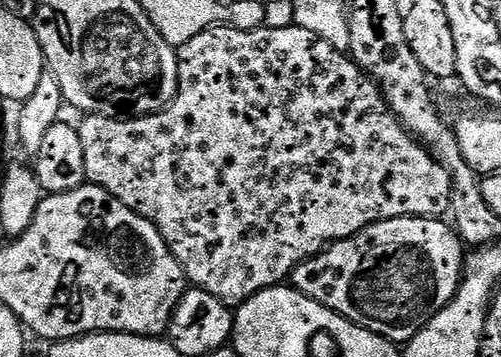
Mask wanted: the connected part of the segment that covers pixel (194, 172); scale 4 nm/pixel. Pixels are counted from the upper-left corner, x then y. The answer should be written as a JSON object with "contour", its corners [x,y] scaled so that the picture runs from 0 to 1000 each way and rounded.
{"contour":[[[441,67],[403,87],[395,101],[387,101],[375,115],[371,126],[357,132],[351,140],[351,165],[355,168],[355,258],[347,269],[343,289],[323,314],[293,319],[281,331],[269,325],[214,331],[202,319],[178,319],[158,333],[162,339],[156,342],[156,361],[164,392],[164,440],[172,445],[172,501],[182,518],[200,521],[212,538],[220,538],[220,549],[228,549],[238,566],[257,577],[275,605],[305,622],[315,639],[323,672],[331,672],[339,706],[347,706],[347,728],[355,728],[355,739],[363,739],[367,776],[375,782],[389,810],[419,818],[419,829],[435,838],[445,857],[475,863],[489,840],[505,835],[515,818],[541,812],[545,801],[561,798],[595,739],[603,739],[613,723],[623,723],[629,711],[641,711],[663,681],[681,678],[715,650],[723,650],[735,633],[770,616],[786,616],[788,611],[878,611],[896,597],[902,574],[902,496],[898,482],[890,471],[882,471],[882,459],[854,429],[850,412],[838,406],[808,364],[806,350],[784,325],[782,305],[776,303],[764,263],[758,261],[758,244],[703,171],[689,143],[671,140],[659,123],[651,123],[651,112],[643,112],[643,101],[627,101],[627,90],[611,90],[611,78],[589,67],[567,78],[521,78],[515,84],[475,84],[469,73]]]}

